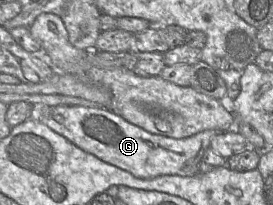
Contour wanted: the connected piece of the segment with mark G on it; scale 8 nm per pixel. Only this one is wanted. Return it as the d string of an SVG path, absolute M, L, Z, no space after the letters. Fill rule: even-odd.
M77 105L50 107L48 117L41 121L82 150L143 179L164 175L198 174L202 157L212 138L218 133L215 130L204 130L190 137L174 139L152 134L111 110Z

